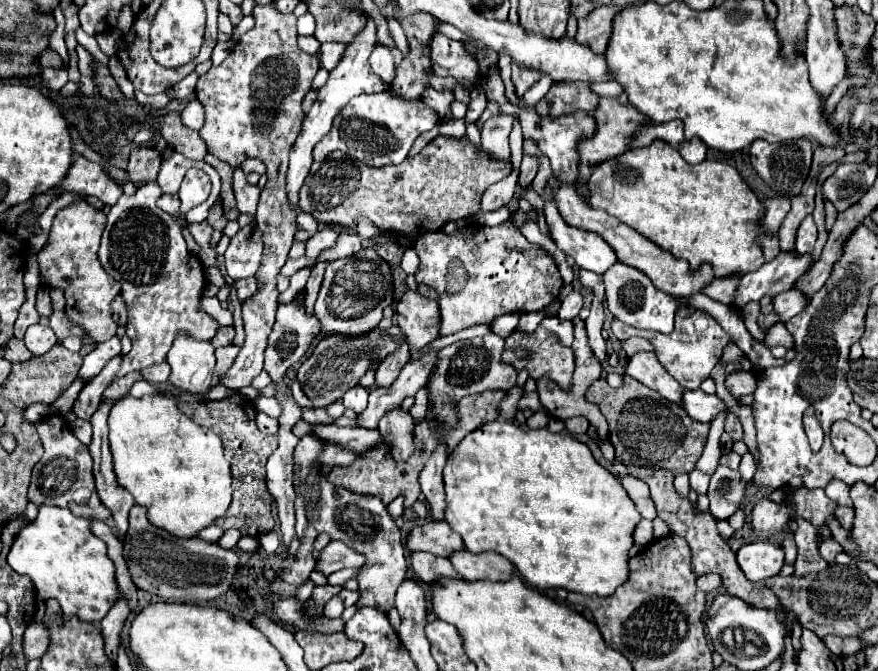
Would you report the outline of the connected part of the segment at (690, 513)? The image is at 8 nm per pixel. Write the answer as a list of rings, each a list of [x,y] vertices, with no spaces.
[[[629,466],[629,472],[631,476],[643,480],[649,488],[651,488],[651,498],[655,502],[655,508],[657,508],[657,516],[665,520],[665,524],[671,528],[673,534],[677,536],[683,536],[693,554],[695,554],[695,574],[705,574],[705,572],[717,572],[721,578],[723,578],[723,586],[727,588],[727,592],[731,596],[737,596],[745,602],[749,602],[751,606],[757,606],[757,608],[767,608],[767,610],[775,610],[783,616],[783,610],[779,606],[779,600],[775,598],[775,594],[763,584],[763,582],[749,582],[745,578],[745,574],[739,570],[739,564],[735,562],[735,552],[729,548],[727,540],[719,536],[717,528],[715,528],[715,518],[711,516],[711,512],[699,512],[695,506],[689,504],[687,498],[681,498],[675,488],[673,488],[673,474],[669,470],[649,470],[649,468],[635,468],[635,466]]]

